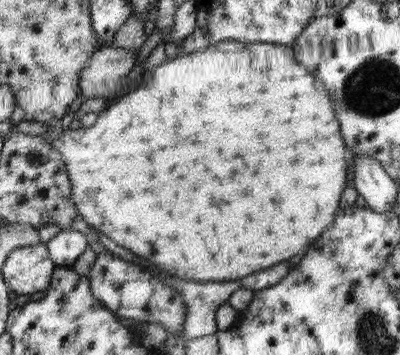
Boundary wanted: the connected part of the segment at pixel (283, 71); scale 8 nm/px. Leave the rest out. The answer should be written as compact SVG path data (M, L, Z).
M220 42L197 53L166 59L157 67L144 72L142 84L144 86L140 86L140 90L126 94L108 109L98 113L98 119L92 127L81 127L76 130L70 127L64 129L62 126L50 127L40 135L60 151L67 165L72 185L71 197L79 214L90 226L104 233L118 246L123 246L138 261L152 263L178 278L194 282L238 281L258 270L280 265L282 260L290 258L294 261L301 257L335 220L344 193L342 190L346 188L346 145L340 136L334 104L330 106L327 86L317 75L297 61L292 46Z

